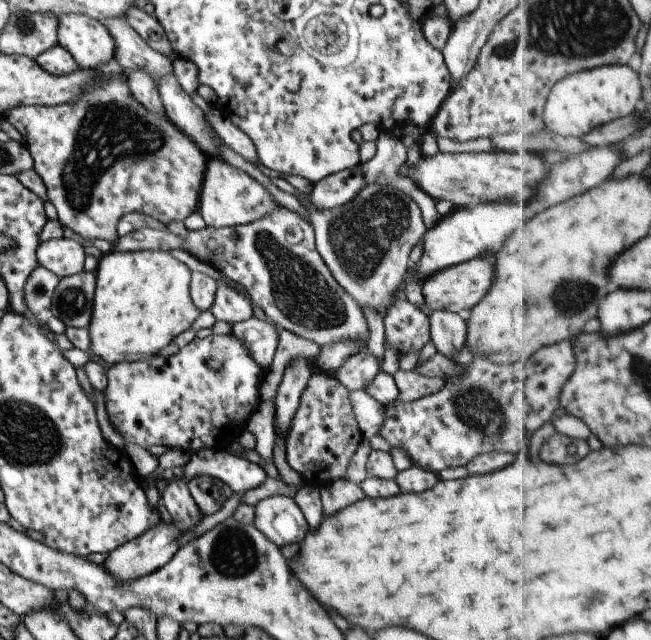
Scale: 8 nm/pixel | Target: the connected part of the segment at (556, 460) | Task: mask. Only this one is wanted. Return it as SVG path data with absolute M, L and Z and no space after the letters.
M556 431L556 434L544 445L542 458L552 464L570 464L586 458L592 452L586 440L578 440Z

